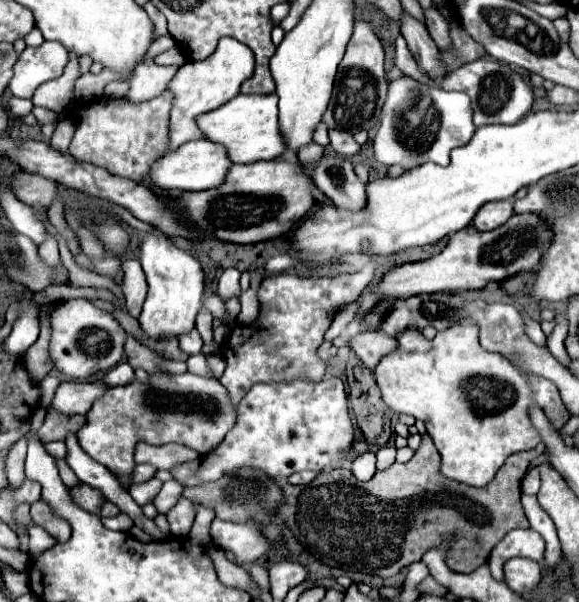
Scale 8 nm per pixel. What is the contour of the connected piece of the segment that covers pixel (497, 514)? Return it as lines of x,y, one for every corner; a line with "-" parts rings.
423,435
421,447
407,463
393,463
387,471
375,473
375,477
365,483
357,481
347,469
331,469
317,475
309,485
299,487
277,481
285,491
285,503
277,507
275,517
291,529
295,539
315,559
329,567
385,579
421,561
431,547
443,547
451,541
447,547
447,565
457,573
471,573
489,559
497,539
501,541
507,531
513,527
529,527
519,501
521,479
531,467
531,461
535,463
543,451
545,445
541,443
531,451
513,453
489,485
471,487
441,475
439,453
431,437

